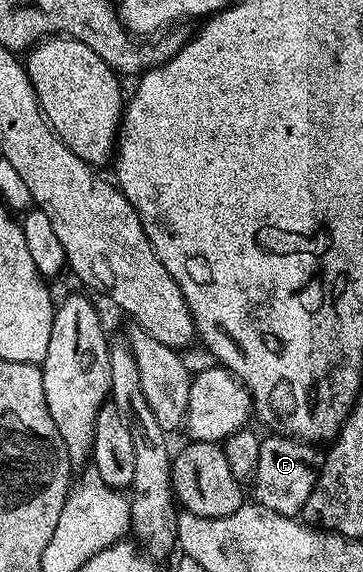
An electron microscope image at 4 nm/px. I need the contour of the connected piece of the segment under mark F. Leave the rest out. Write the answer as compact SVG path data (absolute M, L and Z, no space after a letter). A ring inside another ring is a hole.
M273 434L261 437L262 445L252 477L254 484L253 503L272 510L281 516L297 517L308 502L308 494L318 481L318 470L324 463L323 453L317 452L313 443L295 440L293 436Z

